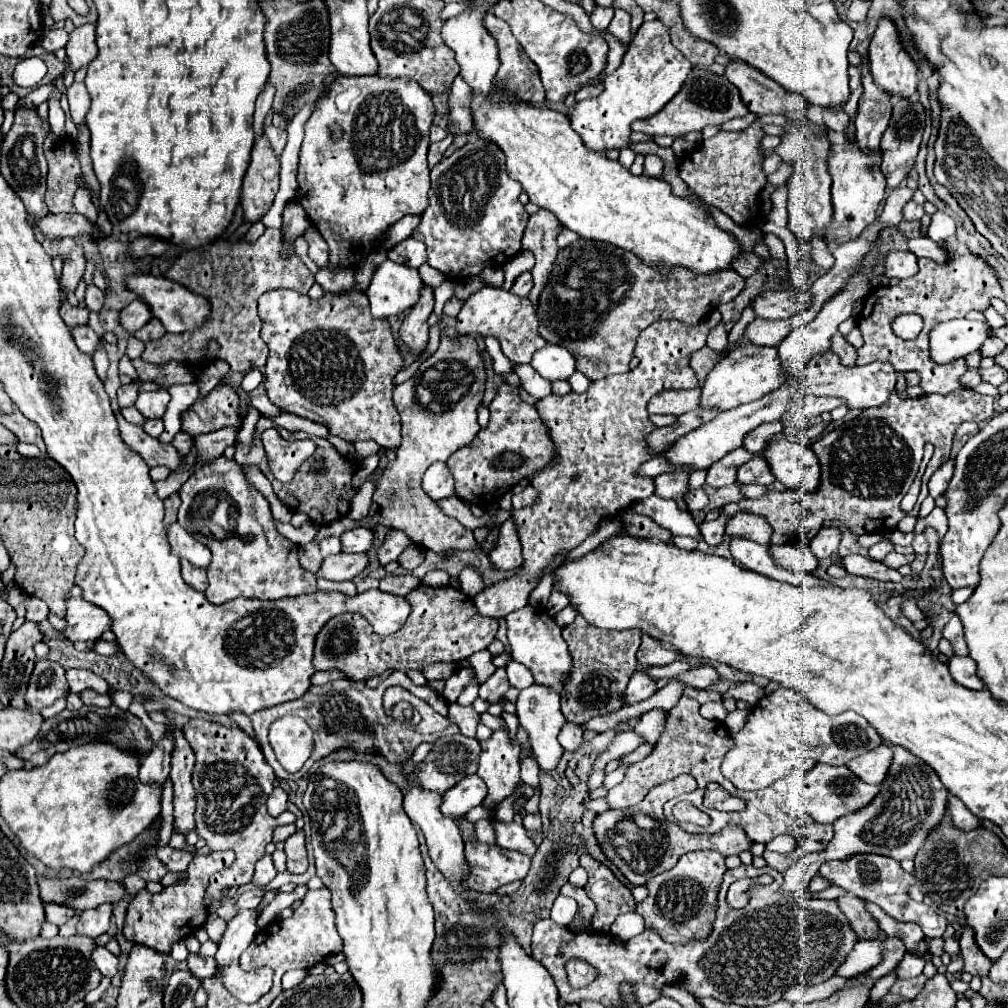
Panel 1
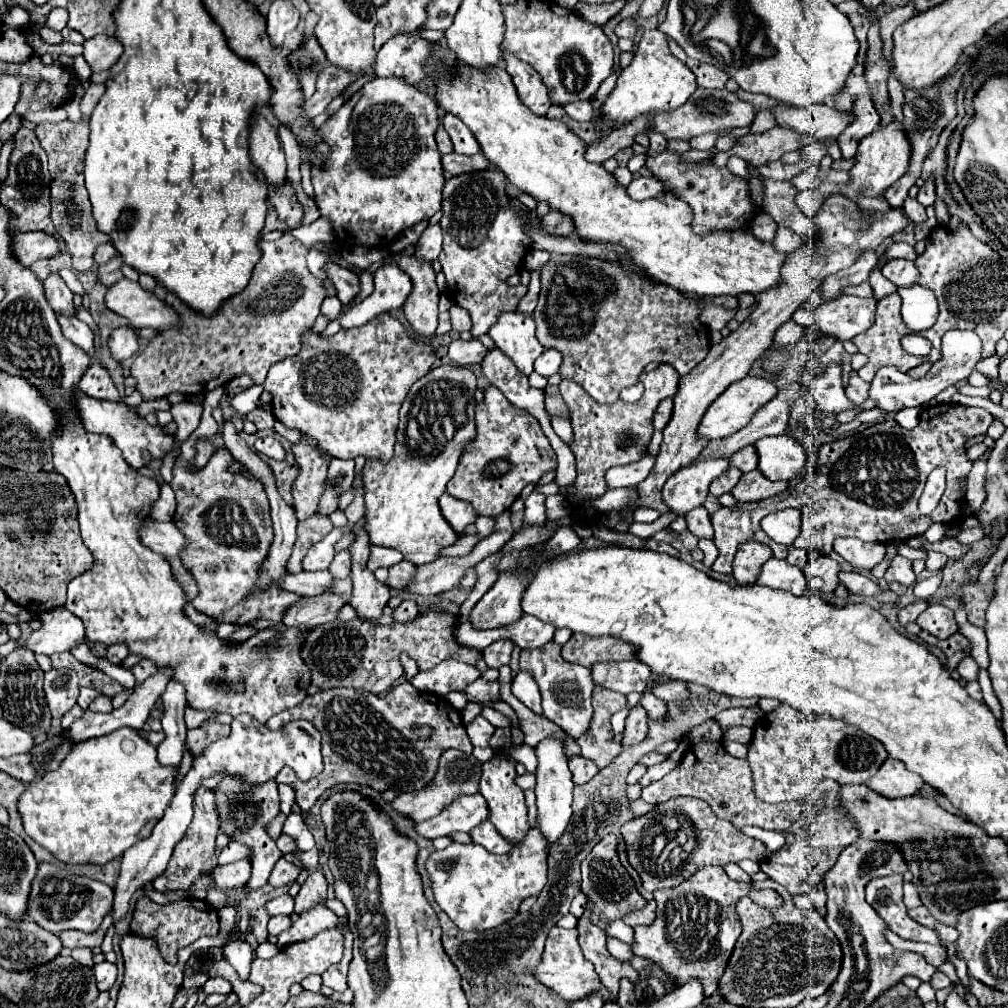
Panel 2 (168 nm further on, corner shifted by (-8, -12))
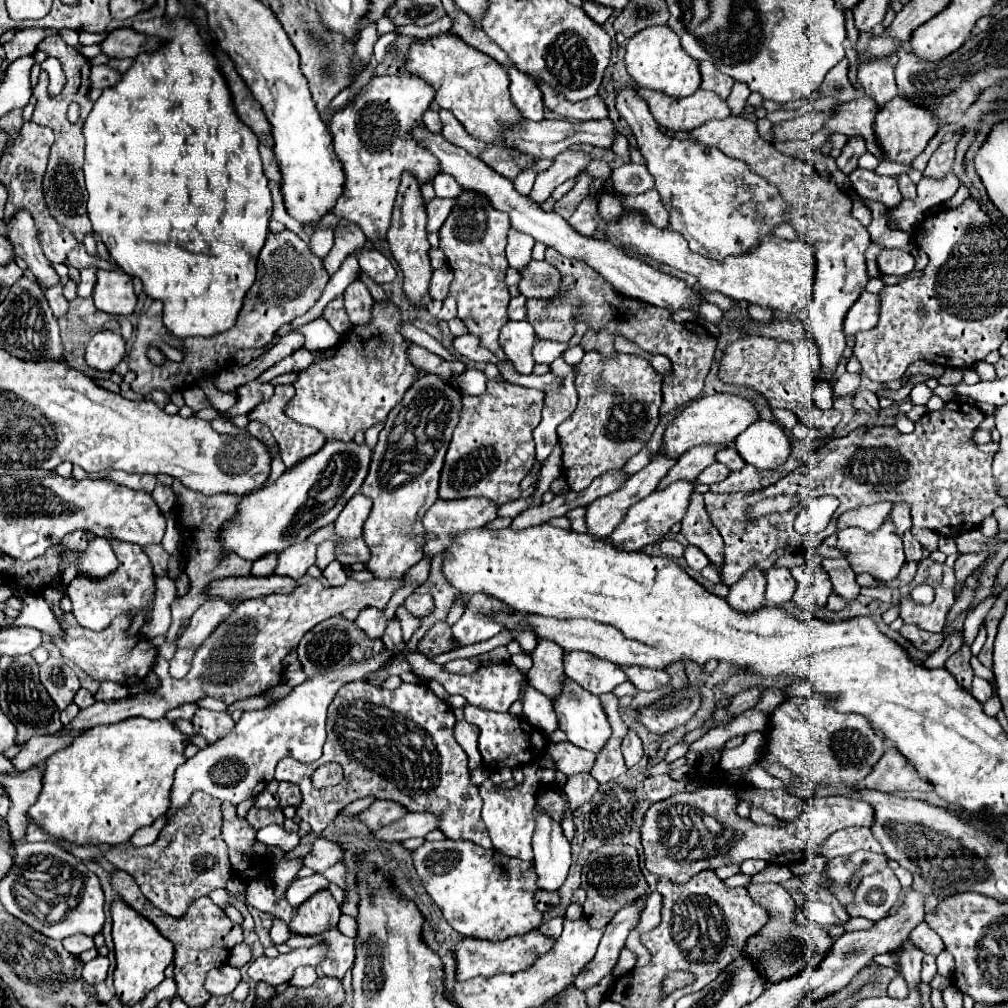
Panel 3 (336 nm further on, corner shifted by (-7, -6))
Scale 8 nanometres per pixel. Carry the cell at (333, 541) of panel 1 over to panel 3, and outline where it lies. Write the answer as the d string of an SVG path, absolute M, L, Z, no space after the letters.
M306 540L302 544L294 544L294 546L286 548L286 552L278 554L278 564L274 568L274 574L300 580L314 562L316 562L316 544Z

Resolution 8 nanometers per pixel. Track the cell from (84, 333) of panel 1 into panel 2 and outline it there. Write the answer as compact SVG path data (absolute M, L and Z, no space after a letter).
M57 316L57 320L63 328L65 338L69 338L75 346L85 350L87 354L93 352L93 332L85 322L81 322L79 318L63 318L63 316Z

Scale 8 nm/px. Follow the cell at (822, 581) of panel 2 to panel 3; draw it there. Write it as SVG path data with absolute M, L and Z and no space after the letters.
M802 564L790 568L790 572L792 578L798 582L798 588L792 596L796 608L810 614L812 608L826 606L826 600L832 592L830 592L830 580L826 580L826 572L822 572L822 568Z

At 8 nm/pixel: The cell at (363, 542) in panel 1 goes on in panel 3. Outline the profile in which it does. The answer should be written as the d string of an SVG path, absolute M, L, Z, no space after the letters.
M336 560L330 562L322 574L324 574L324 578L330 582L330 586L342 586L342 584L346 584L346 580L348 580L342 564L338 564Z

